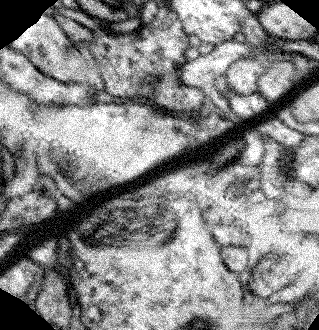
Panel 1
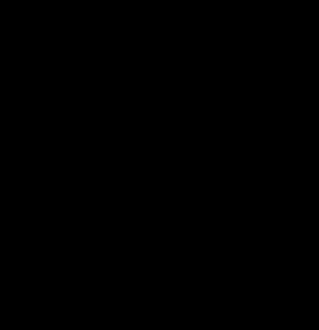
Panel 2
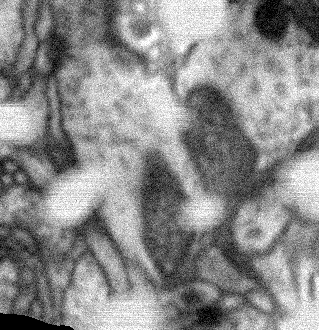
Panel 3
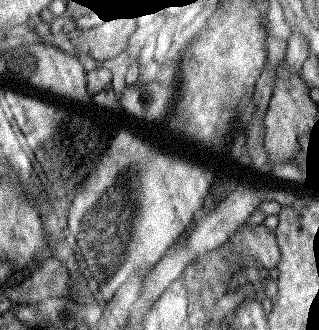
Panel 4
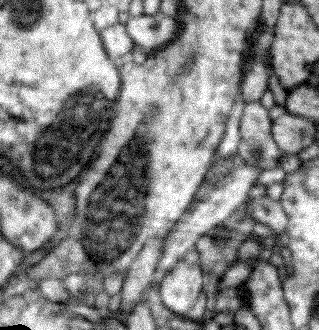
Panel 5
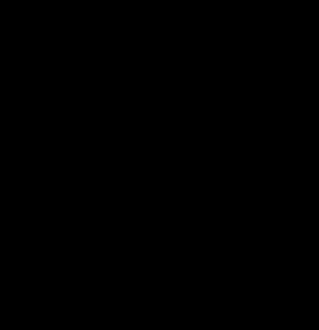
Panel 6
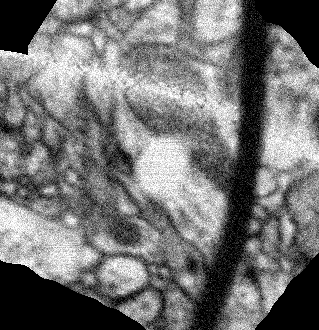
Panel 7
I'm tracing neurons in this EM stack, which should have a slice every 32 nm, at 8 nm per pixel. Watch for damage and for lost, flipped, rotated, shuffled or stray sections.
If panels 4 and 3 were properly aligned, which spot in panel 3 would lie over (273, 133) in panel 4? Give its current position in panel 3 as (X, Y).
(12, 50)

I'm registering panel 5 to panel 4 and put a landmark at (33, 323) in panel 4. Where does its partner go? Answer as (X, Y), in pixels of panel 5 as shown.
(54, 298)

